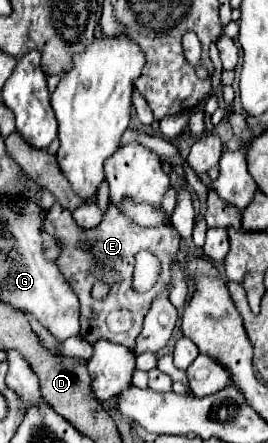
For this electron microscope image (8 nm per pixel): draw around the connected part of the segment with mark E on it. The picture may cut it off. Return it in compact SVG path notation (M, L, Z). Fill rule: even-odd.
M55 203L47 211L45 219L45 231L53 235L59 241L61 255L57 257L57 267L65 275L67 283L75 291L75 295L81 301L81 337L89 343L97 339L109 339L113 343L125 345L129 349L135 349L137 335L141 333L145 313L153 301L153 297L163 289L163 285L171 283L169 277L169 261L173 255L173 249L179 247L181 235L171 227L133 227L129 219L125 219L113 205L105 213L101 225L93 229L81 229L71 213ZM139 251L151 251L161 261L161 273L157 283L149 291L135 291L133 289L133 269L135 269L135 255ZM103 279L109 281L111 291L105 299L95 299L91 295L93 285Z

